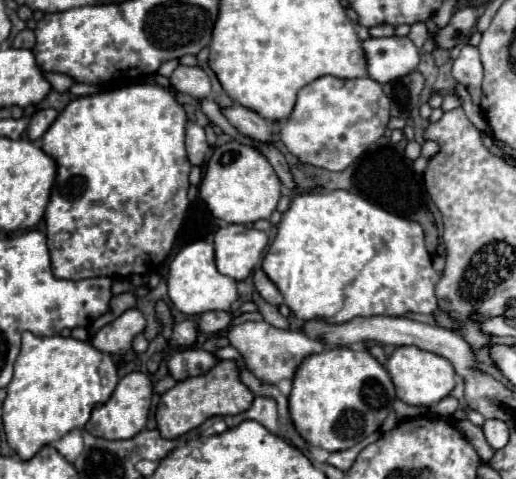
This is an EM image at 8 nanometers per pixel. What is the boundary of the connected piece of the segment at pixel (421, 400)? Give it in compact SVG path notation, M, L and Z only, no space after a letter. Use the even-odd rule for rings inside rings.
M404 346L394 348L394 352L388 358L388 374L396 386L396 396L404 400L406 404L416 406L432 406L446 398L454 388L454 368L448 360L442 356L436 356L434 352L424 352L416 346Z

